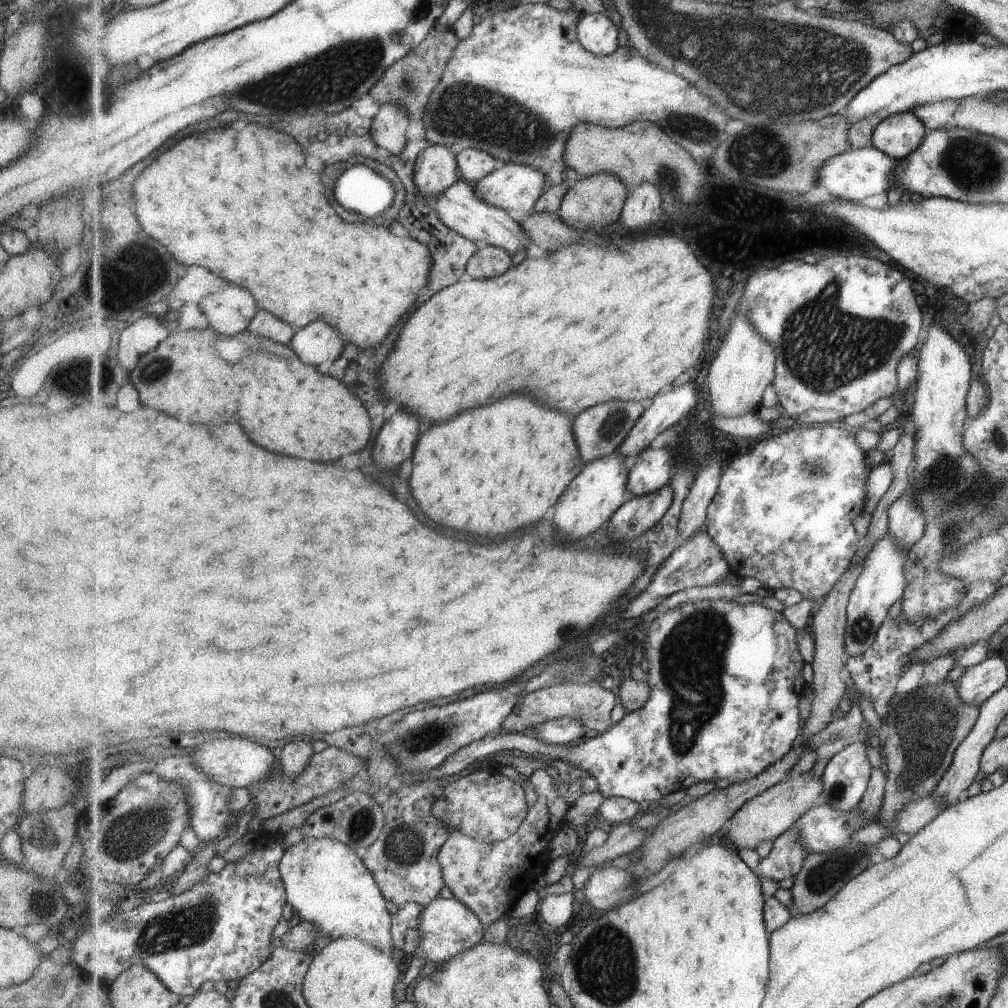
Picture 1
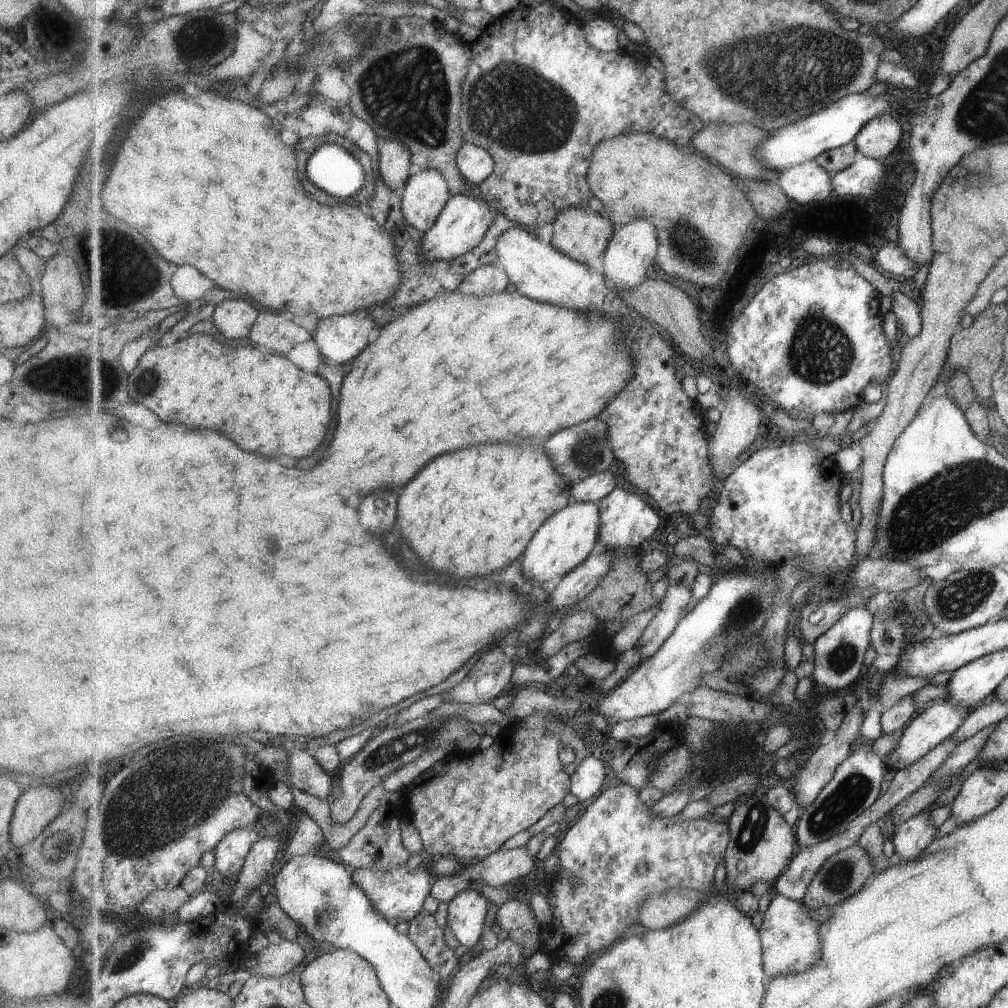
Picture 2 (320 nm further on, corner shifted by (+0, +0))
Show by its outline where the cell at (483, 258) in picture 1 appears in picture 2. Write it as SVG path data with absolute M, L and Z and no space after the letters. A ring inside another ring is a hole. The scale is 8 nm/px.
M483 264L463 280L461 292L473 296L485 297L505 292L511 282L509 276L499 264Z

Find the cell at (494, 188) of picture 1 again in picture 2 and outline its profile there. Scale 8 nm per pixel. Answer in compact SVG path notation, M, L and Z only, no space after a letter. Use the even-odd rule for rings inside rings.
M457 194L452 196L446 209L439 216L436 226L424 233L419 252L423 254L425 262L439 262L439 260L453 260L475 249L490 229L497 214L491 208L491 202L480 195Z

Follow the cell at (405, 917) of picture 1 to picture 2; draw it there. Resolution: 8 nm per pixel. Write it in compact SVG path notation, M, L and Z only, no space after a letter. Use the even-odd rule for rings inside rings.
M422 911L410 922L408 936L421 950L443 985L449 983L459 968L455 950L445 940L445 930L437 924L435 914Z

